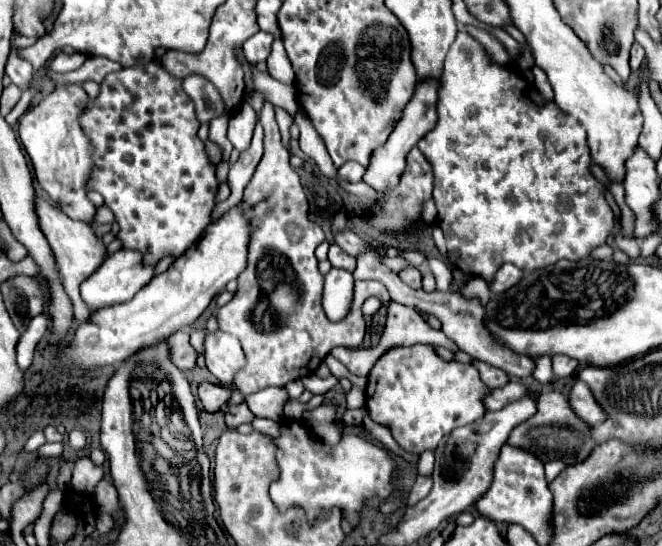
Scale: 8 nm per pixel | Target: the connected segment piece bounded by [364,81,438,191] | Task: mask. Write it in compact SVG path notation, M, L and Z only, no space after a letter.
M422 81L416 87L416 93L412 97L412 101L406 105L402 119L398 121L394 133L390 135L390 139L376 149L376 153L372 155L370 167L364 173L364 181L368 185L372 185L376 191L384 191L386 187L394 187L400 179L400 173L404 171L406 165L406 153L420 141L420 137L424 137L434 125L436 125L436 101L438 101L438 81Z

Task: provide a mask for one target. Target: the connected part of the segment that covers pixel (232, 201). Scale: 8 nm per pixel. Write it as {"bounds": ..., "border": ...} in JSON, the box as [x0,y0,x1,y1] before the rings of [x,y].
{"bounds":[212,123,262,223],"border":[[[256,123],[252,145],[244,153],[240,153],[240,159],[230,167],[228,185],[230,185],[232,193],[230,193],[230,197],[224,203],[218,203],[218,207],[212,211],[212,223],[216,223],[222,217],[222,213],[234,209],[240,203],[244,187],[252,179],[252,175],[254,175],[256,165],[260,163],[260,159],[262,159],[262,125]]]}

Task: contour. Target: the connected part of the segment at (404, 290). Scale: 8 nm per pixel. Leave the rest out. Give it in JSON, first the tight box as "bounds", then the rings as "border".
{"bounds":[354,253,532,377],"border":[[[368,253],[364,257],[358,259],[358,265],[356,265],[356,271],[354,271],[354,277],[364,281],[364,279],[378,279],[386,285],[386,289],[390,291],[390,297],[392,301],[400,301],[404,305],[412,305],[414,309],[426,313],[426,315],[434,315],[436,319],[440,319],[442,323],[442,331],[446,335],[450,335],[450,339],[458,345],[460,351],[468,353],[472,359],[480,359],[480,361],[486,361],[490,365],[496,365],[500,369],[504,369],[510,377],[528,377],[532,373],[532,359],[530,357],[520,357],[520,353],[512,353],[512,349],[508,345],[504,345],[502,341],[494,339],[492,333],[486,329],[484,325],[484,317],[486,317],[486,311],[484,307],[478,303],[478,299],[464,299],[462,295],[458,293],[452,293],[452,291],[432,291],[432,293],[426,293],[426,291],[416,291],[416,289],[410,289],[406,283],[400,281],[400,277],[392,271],[386,269],[386,265],[380,261],[380,257],[376,257],[378,253]]]}

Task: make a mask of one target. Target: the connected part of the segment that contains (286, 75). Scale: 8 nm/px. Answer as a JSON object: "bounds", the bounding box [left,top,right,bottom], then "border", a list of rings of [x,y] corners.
{"bounds":[266,39,294,83],"border":[[[274,39],[272,53],[266,63],[268,63],[268,73],[274,79],[278,79],[280,83],[294,83],[294,69],[292,69],[292,63],[288,61],[282,39]]]}

